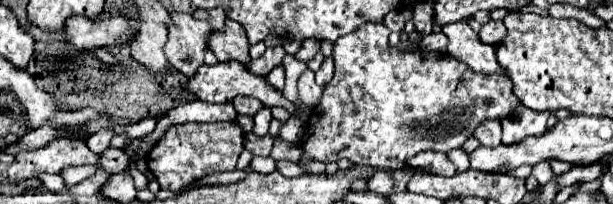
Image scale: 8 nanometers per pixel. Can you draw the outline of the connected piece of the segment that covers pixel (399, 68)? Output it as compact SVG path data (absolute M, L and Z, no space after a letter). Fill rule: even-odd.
M368 22L362 24L356 32L334 42L334 78L324 88L320 98L324 110L312 110L312 124L308 124L308 134L302 142L302 156L320 162L348 158L354 164L398 170L406 164L408 158L416 156L418 152L450 152L454 148L460 148L484 120L504 120L504 116L512 116L516 104L520 104L520 100L512 92L512 80L506 74L482 76L472 72L466 64L452 60L448 54L428 54L420 48L412 52L400 52L398 48L388 44L388 36L390 30L386 28L386 24Z

